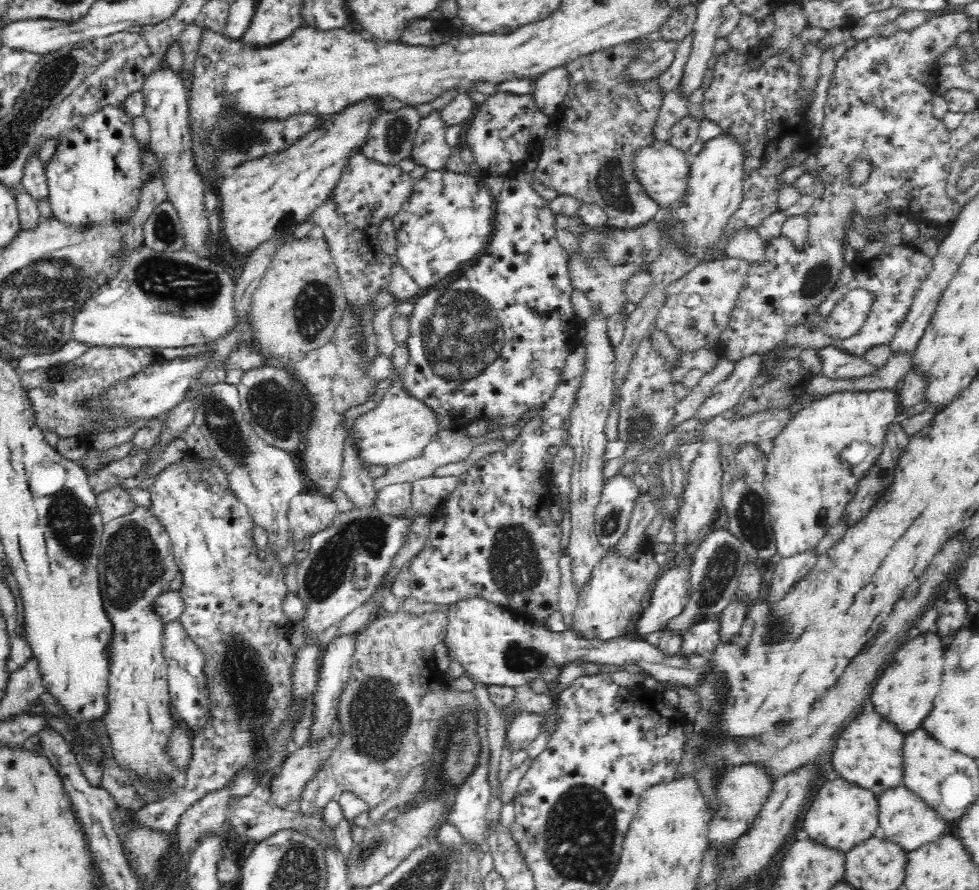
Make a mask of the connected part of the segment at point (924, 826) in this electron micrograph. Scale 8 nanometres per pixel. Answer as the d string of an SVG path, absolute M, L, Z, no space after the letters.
M904 786L885 790L879 796L879 834L900 844L907 852L917 850L922 845L935 842L952 832L953 823L927 803L920 795Z

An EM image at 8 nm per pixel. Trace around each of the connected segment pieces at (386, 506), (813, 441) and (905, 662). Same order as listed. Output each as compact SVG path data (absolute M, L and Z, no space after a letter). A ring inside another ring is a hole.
M412 483L389 484L377 489L377 500L375 508L382 514L400 516L410 509Z
M879 389L872 391L844 391L833 393L825 391L820 398L812 401L808 407L800 409L790 416L790 420L787 422L787 426L782 430L782 433L772 440L772 448L767 448L766 466L764 466L765 474L763 485L765 492L768 493L768 507L771 525L776 537L777 558L788 558L794 556L794 554L798 554L798 552L804 552L804 550L808 550L808 548L814 548L814 546L817 546L818 541L827 533L827 530L832 528L832 526L844 516L848 504L854 498L854 494L856 494L858 482L860 482L860 480L864 478L864 474L866 474L866 470L860 470L856 464L852 464L854 460L852 453L854 450L862 450L863 448L876 448L877 459L883 451L888 426L902 417L902 415L903 410L898 402L897 389ZM846 420L850 420L850 428L842 428L842 422L846 422Z
M934 632L912 633L906 643L894 654L892 664L876 682L876 690L872 692L869 707L892 718L902 732L912 732L923 725L922 720L930 714L932 704L939 693L944 674L944 656L948 641Z

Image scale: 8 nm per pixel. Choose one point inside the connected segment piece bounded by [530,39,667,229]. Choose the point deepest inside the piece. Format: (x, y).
(587, 154)

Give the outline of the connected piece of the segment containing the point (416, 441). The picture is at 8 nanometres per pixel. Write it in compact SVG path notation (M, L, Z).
M407 343L397 344L392 352L392 358L388 362L389 375L385 381L381 399L370 408L357 412L348 427L348 438L356 449L356 456L371 465L389 466L400 464L405 460L420 456L420 452L430 443L432 437L439 432L436 417L425 408L416 398L412 399L402 389L401 380L398 378L409 359Z

